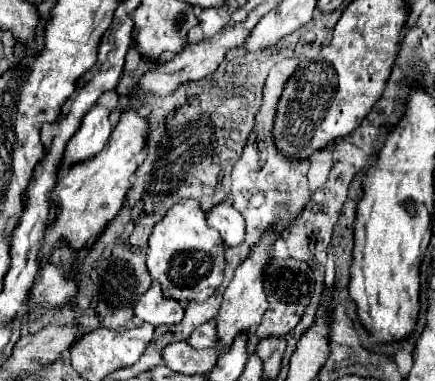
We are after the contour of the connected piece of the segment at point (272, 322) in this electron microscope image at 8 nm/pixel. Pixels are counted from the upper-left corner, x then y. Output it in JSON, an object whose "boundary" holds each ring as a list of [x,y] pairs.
{"boundary":[[[272,257],[266,267],[264,291],[268,299],[268,309],[262,317],[262,323],[256,327],[256,335],[258,339],[270,337],[270,335],[286,335],[296,327],[306,305],[314,295],[314,273],[306,261],[298,261],[292,257],[286,257],[286,259]]]}

